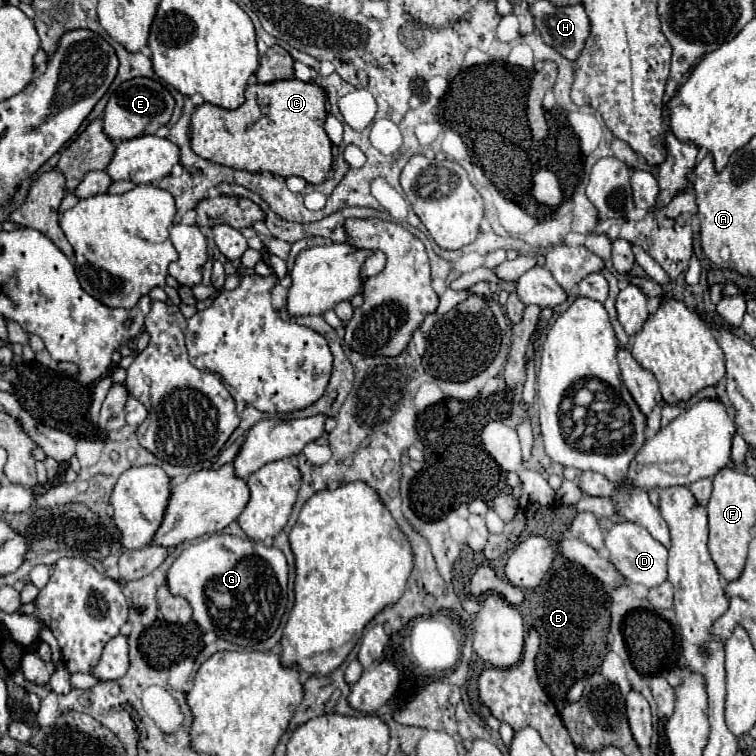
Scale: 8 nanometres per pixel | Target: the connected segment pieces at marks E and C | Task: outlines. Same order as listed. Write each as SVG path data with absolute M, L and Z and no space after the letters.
M135 77L121 83L121 87L117 87L117 91L109 97L109 103L103 113L103 121L105 121L103 129L113 141L125 141L145 133L155 133L159 127L169 123L173 115L173 107L175 107L175 99L161 81Z
M299 79L273 81L273 83L253 83L247 85L245 103L237 109L223 109L211 103L203 103L197 107L191 119L191 147L203 159L215 161L219 165L227 165L233 169L245 171L269 171L281 177L303 177L311 185L319 185L327 179L333 163L333 143L325 133L327 119L327 93L317 83L303 83Z

